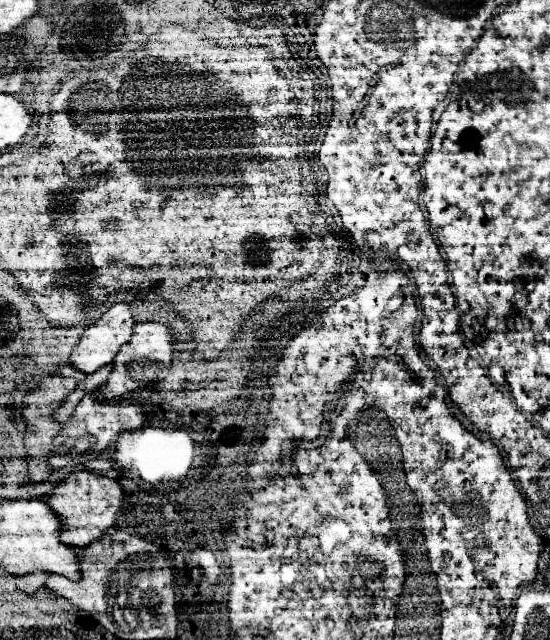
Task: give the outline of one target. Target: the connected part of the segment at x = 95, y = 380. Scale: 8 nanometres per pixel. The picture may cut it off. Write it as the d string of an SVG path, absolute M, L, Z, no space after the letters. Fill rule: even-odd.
M112 363L103 366L95 373L89 374L86 379L78 382L78 389L86 392L93 392L93 390L97 390L100 385L109 378L109 374L111 373L111 371L113 371Z

